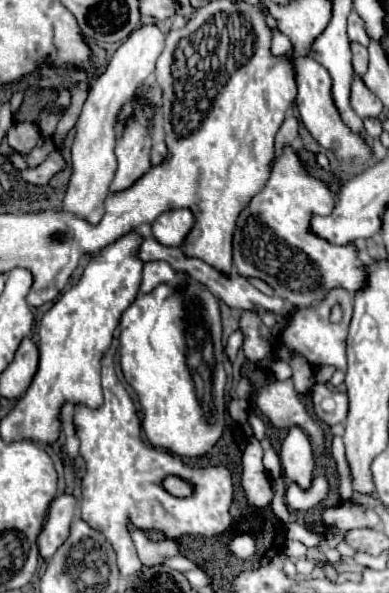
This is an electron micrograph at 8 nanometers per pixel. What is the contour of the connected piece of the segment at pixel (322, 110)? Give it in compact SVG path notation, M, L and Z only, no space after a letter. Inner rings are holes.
M290 57L292 65L294 65L294 75L296 75L296 87L298 87L298 97L296 97L296 107L298 113L304 121L304 125L308 127L308 131L312 133L312 137L326 149L330 149L342 163L344 163L344 173L350 179L352 175L364 171L368 167L368 161L372 159L372 149L368 143L364 143L364 139L360 139L360 135L348 131L348 127L344 127L340 115L336 115L336 107L332 107L332 81L328 79L328 71L324 71L324 67L320 67L312 57Z

